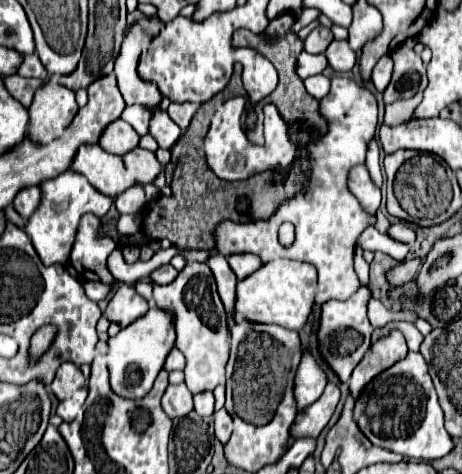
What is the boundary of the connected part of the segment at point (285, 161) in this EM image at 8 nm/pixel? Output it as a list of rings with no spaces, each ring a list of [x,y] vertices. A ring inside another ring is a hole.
[[[233,97],[215,109],[209,131],[205,135],[207,167],[219,179],[225,181],[245,180],[261,171],[283,171],[283,169],[291,167],[293,159],[297,159],[297,147],[301,147],[301,145],[289,139],[289,127],[281,119],[277,107],[265,105],[265,143],[263,145],[253,145],[247,141],[243,117],[245,117],[245,99],[243,97]]]

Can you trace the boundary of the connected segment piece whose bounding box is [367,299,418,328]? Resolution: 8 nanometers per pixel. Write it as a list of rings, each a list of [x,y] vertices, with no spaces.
[[[371,299],[367,306],[367,316],[374,328],[380,328],[390,321],[409,321],[415,322],[418,317],[412,311],[390,311],[383,307],[381,301]]]

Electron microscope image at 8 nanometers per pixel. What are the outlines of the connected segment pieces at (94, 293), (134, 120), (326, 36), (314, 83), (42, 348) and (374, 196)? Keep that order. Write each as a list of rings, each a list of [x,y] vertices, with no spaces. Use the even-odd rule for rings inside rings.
[[[83,281],[83,289],[85,289],[85,295],[93,301],[101,301],[111,293],[103,283],[95,283],[95,281]]]
[[[131,105],[131,107],[125,107],[121,119],[123,121],[129,121],[131,127],[139,135],[145,135],[147,133],[147,125],[149,125],[149,115],[151,115],[151,111],[147,111],[143,107],[137,107],[137,105]]]
[[[319,25],[319,27],[315,27],[315,29],[307,35],[307,39],[303,41],[303,49],[305,49],[307,53],[323,53],[325,47],[327,47],[331,41],[333,41],[331,31],[329,31],[327,27]]]
[[[325,75],[307,77],[303,83],[305,83],[305,89],[309,91],[309,95],[313,95],[315,99],[323,99],[329,93],[329,79]]]
[[[41,327],[41,331],[35,331],[31,345],[29,345],[29,357],[41,359],[41,355],[45,355],[49,343],[53,343],[53,335],[57,335],[57,331],[53,331],[53,327]]]
[[[357,165],[349,171],[349,179],[347,179],[349,191],[361,201],[361,205],[365,207],[365,211],[369,211],[371,215],[379,209],[379,201],[381,201],[381,191],[379,187],[373,183],[369,171],[365,165]]]

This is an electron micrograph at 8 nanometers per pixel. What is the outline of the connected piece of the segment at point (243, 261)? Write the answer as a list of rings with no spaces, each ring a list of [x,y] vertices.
[[[243,253],[243,255],[231,255],[229,259],[229,265],[231,265],[231,271],[235,271],[235,277],[241,281],[245,279],[247,275],[251,275],[253,271],[257,271],[261,267],[261,261],[259,257],[251,255],[251,253]]]

